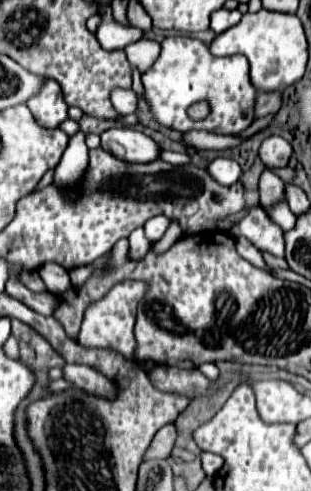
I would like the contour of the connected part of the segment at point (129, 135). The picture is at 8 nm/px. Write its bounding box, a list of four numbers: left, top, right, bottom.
[100,129,160,163]

